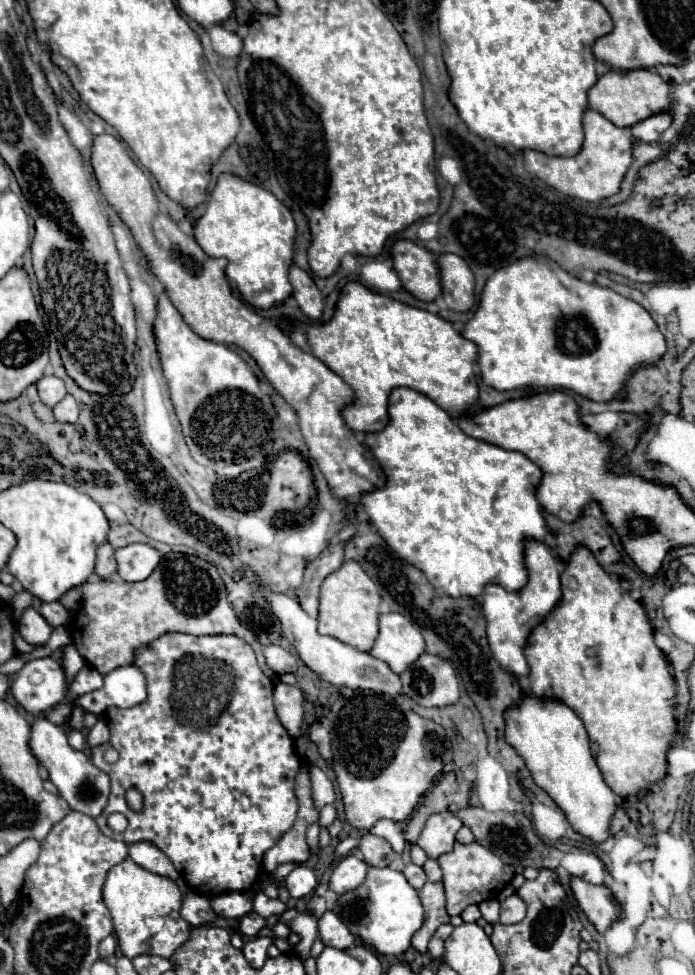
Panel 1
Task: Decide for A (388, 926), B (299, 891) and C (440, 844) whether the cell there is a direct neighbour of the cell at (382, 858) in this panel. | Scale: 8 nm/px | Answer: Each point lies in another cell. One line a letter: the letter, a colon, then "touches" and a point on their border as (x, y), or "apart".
A: touches (380, 867)
B: apart
C: apart

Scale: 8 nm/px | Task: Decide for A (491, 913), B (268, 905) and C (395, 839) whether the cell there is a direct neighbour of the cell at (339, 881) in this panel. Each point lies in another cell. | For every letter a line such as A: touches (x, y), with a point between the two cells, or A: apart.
A: apart
B: apart
C: apart

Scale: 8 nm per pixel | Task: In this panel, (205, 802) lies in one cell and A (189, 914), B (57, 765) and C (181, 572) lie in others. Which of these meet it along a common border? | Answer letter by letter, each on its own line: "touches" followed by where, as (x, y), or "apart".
A: touches (201, 893)
B: touches (109, 783)
C: touches (211, 634)

